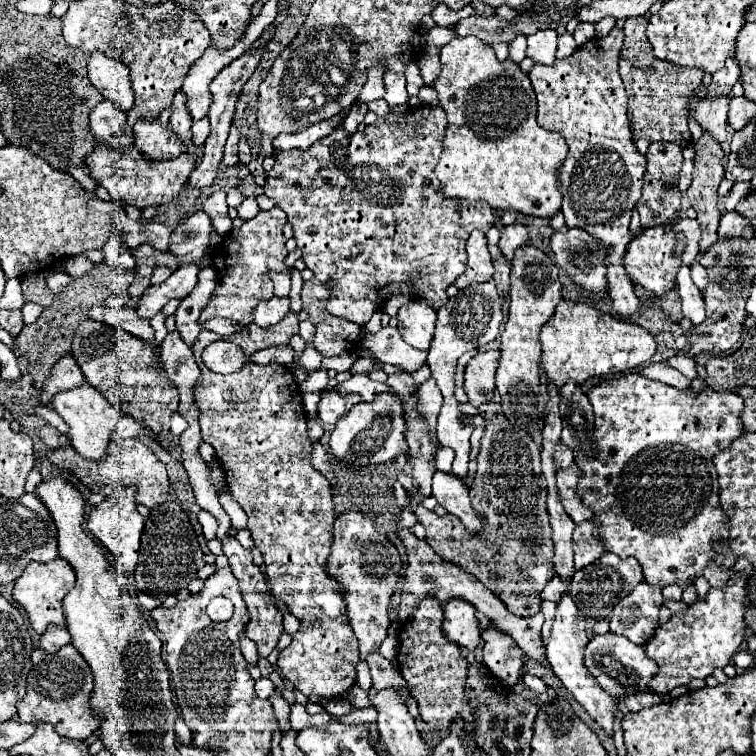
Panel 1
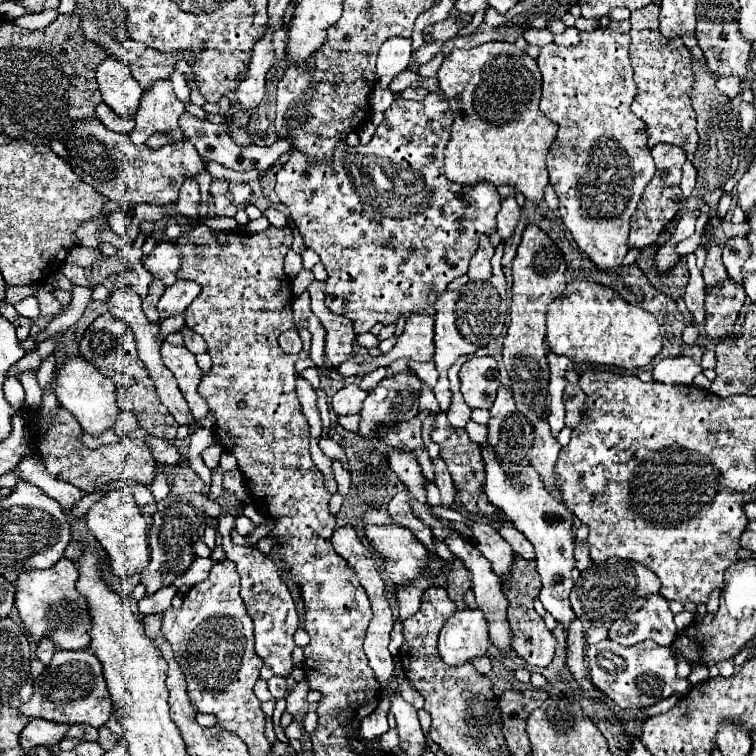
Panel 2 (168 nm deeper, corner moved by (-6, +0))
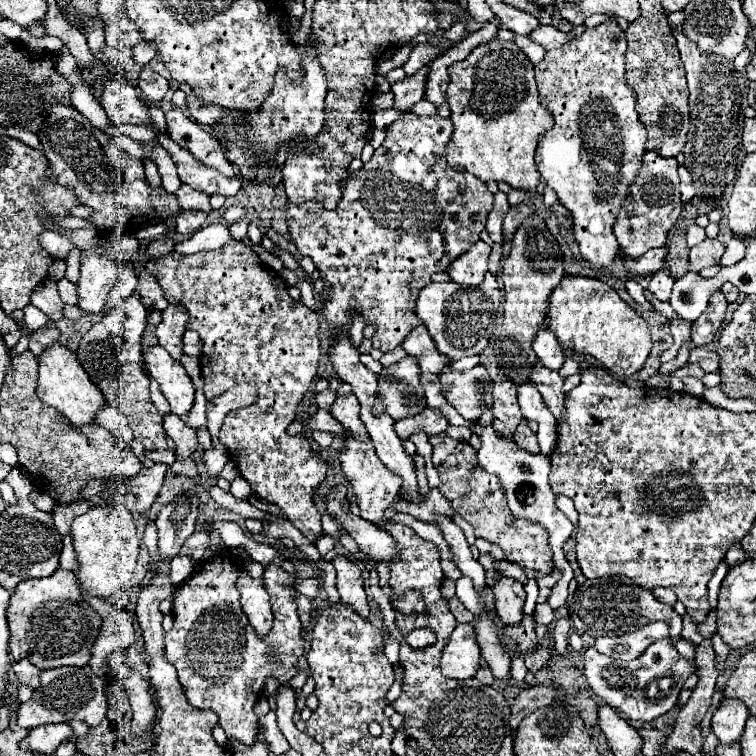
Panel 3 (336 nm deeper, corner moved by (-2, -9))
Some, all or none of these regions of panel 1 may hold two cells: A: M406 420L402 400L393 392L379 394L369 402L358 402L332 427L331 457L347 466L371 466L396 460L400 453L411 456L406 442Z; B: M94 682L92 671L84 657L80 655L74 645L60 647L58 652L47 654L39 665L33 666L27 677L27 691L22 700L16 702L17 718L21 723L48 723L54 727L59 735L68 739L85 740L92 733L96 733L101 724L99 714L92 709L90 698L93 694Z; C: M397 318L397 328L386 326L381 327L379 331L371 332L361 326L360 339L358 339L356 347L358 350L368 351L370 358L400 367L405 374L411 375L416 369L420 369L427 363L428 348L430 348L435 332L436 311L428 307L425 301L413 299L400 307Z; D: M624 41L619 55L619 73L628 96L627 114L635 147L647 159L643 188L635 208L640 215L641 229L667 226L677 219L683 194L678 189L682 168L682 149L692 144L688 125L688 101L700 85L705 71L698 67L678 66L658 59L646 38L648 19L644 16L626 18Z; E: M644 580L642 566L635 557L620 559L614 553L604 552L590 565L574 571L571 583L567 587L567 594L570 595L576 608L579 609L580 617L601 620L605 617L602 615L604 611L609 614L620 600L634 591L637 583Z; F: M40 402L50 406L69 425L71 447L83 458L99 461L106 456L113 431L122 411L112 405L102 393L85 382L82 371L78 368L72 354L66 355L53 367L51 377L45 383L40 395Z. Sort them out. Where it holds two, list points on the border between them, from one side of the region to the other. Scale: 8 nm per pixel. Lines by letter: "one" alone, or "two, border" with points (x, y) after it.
A: one
B: one
C: two, border (397, 328), (403, 340), (426, 352)
D: two, border (681, 149), (674, 142), (661, 140), (652, 142), (647, 147), (645, 154)
E: one
F: two, border (85, 382), (59, 390), (52, 397), (50, 406)

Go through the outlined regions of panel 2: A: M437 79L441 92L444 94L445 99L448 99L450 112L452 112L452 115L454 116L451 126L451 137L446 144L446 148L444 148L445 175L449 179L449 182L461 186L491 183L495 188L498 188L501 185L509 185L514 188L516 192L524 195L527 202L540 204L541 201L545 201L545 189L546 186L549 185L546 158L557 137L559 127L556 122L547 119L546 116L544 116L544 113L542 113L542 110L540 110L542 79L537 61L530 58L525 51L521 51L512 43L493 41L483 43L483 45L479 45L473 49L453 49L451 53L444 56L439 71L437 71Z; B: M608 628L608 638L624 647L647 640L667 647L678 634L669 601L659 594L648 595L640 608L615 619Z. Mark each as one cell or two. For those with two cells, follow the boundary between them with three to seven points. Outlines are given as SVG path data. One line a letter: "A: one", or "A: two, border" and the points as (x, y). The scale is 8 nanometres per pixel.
A: one
B: one

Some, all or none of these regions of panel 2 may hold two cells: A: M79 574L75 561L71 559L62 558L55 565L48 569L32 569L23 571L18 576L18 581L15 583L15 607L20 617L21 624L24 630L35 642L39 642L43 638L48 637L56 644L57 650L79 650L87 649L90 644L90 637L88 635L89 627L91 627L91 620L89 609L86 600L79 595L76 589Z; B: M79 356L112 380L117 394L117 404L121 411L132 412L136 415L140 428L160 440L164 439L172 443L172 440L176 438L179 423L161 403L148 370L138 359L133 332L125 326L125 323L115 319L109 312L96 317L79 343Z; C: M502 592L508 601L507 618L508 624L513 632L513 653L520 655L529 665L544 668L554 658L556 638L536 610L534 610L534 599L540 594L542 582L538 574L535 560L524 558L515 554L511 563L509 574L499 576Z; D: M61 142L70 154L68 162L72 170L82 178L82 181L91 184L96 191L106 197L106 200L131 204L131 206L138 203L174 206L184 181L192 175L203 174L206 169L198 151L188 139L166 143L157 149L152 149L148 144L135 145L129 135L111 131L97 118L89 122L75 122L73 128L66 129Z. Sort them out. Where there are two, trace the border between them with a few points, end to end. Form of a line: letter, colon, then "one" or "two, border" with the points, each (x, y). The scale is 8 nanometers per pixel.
A: one
B: one
C: one
D: one

